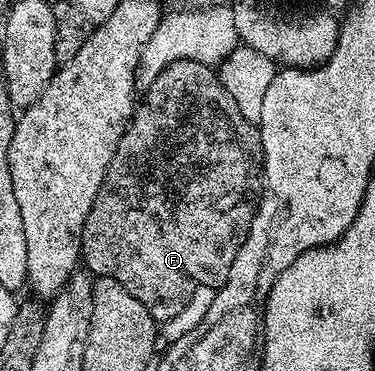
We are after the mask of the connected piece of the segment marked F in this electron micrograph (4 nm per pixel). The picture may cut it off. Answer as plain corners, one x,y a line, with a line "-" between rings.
180,60
164,68
164,72
160,72
160,76
156,76
156,80
151,85
153,89
150,98
138,114
133,131
127,134
125,142
122,142
119,158
115,158
110,177
100,184
100,192
96,192
96,200
88,212
88,220
84,220
81,261
91,275
116,280
128,292
132,292
132,296
136,296
136,300
140,300
140,304
144,304
144,308
150,310
155,323
161,324
172,320
176,312
184,309
184,304
188,304
197,286
217,288
228,280
232,260
236,260
236,252
250,230
256,209
254,201
262,188
262,137
255,123
244,120
244,116
240,116
240,108
236,108
236,100
232,100
232,96
220,84
215,67
205,66
192,60

